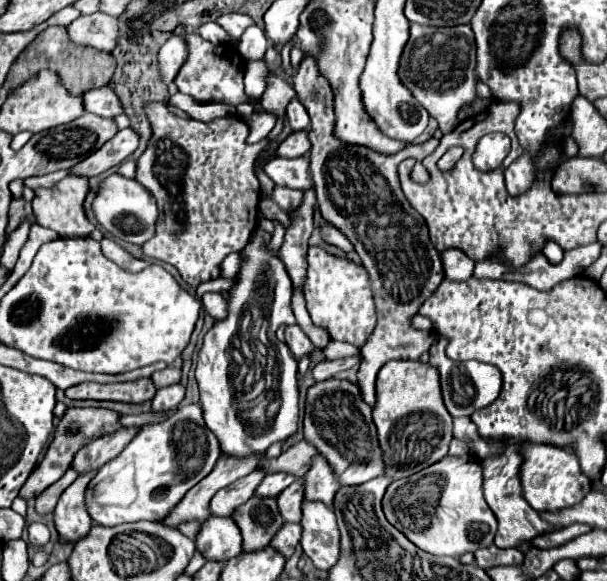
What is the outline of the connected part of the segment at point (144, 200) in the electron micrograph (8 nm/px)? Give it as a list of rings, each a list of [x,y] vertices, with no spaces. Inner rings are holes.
[[[113,173],[113,175],[105,177],[103,183],[99,185],[99,191],[93,199],[91,209],[93,209],[93,215],[95,215],[97,223],[107,233],[111,233],[115,239],[141,245],[147,239],[151,239],[151,235],[155,233],[157,205],[155,205],[153,195],[137,179],[127,179],[119,173]]]

